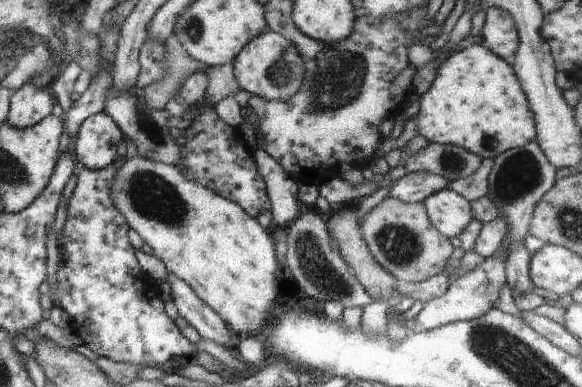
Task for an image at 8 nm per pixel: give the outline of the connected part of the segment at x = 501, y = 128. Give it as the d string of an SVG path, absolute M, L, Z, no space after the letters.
M484 43L471 44L446 58L437 68L429 91L421 95L415 121L417 133L423 135L428 143L458 145L482 159L494 159L508 149L521 147L536 139L535 117L511 62L495 55Z

